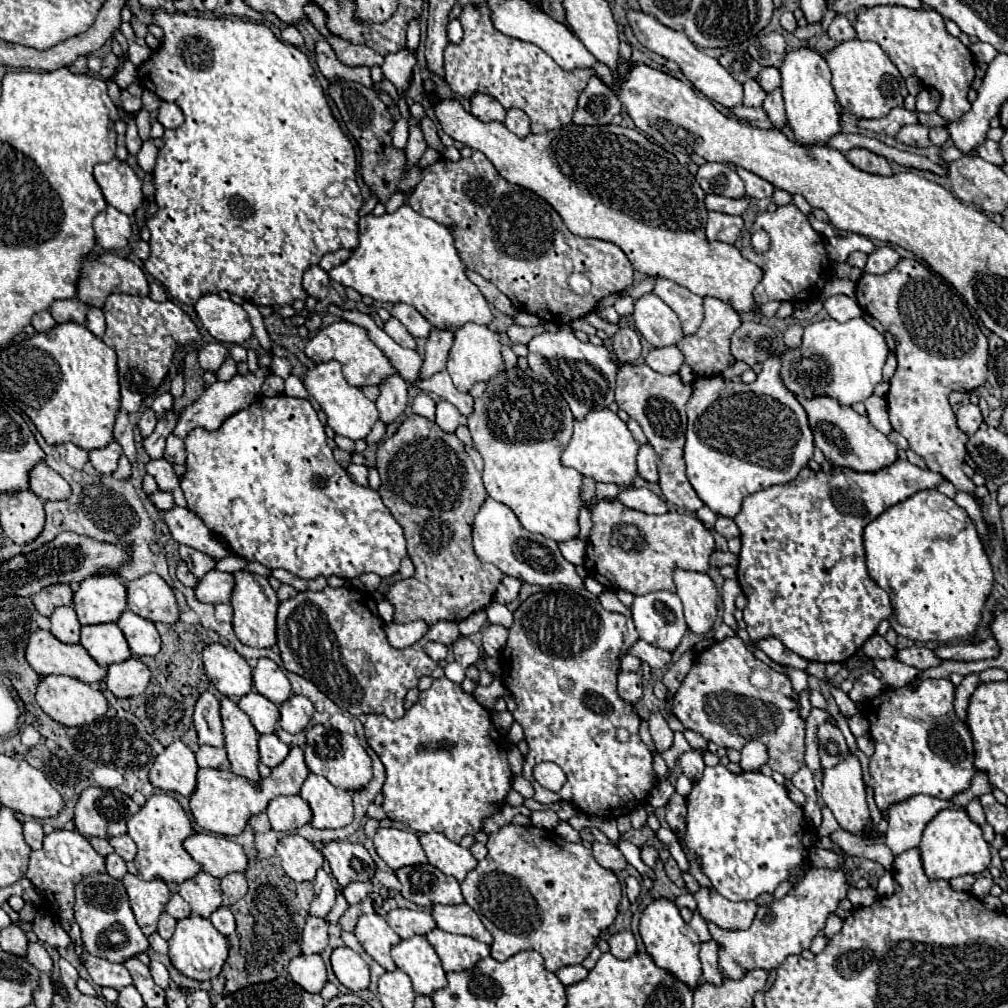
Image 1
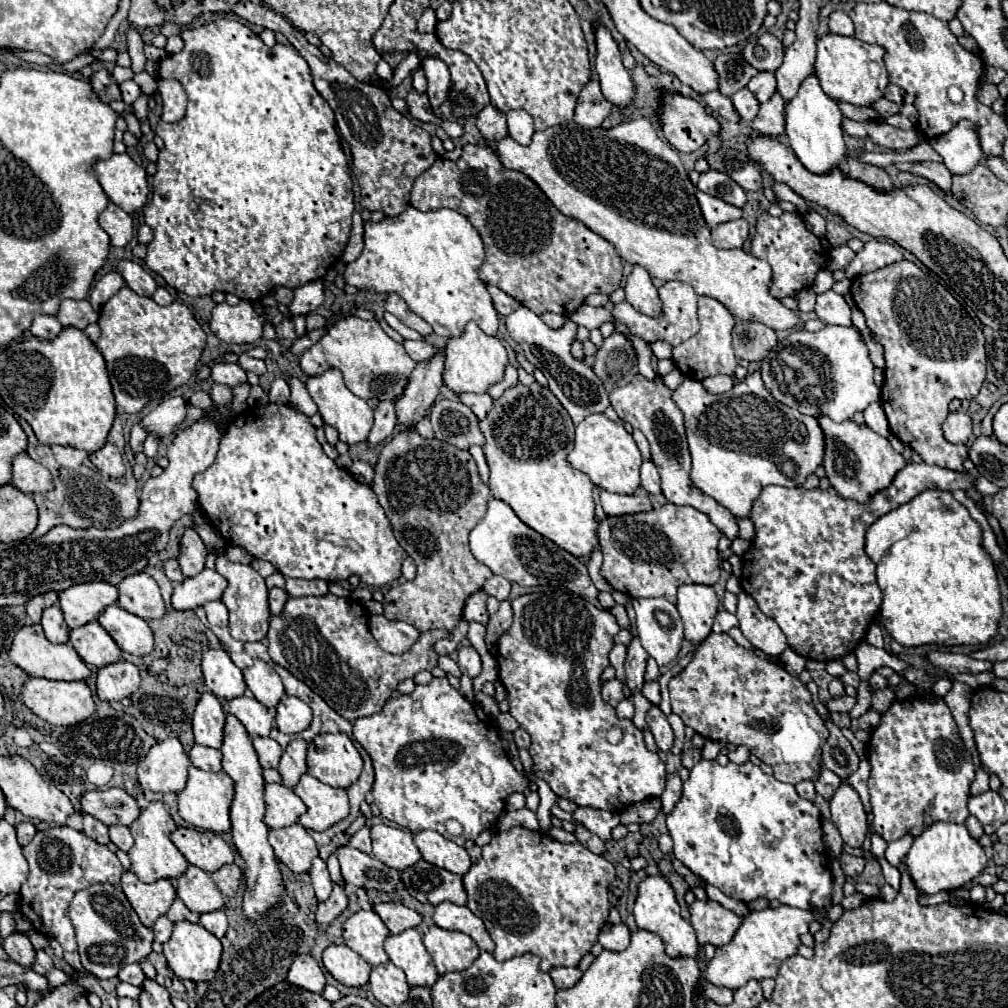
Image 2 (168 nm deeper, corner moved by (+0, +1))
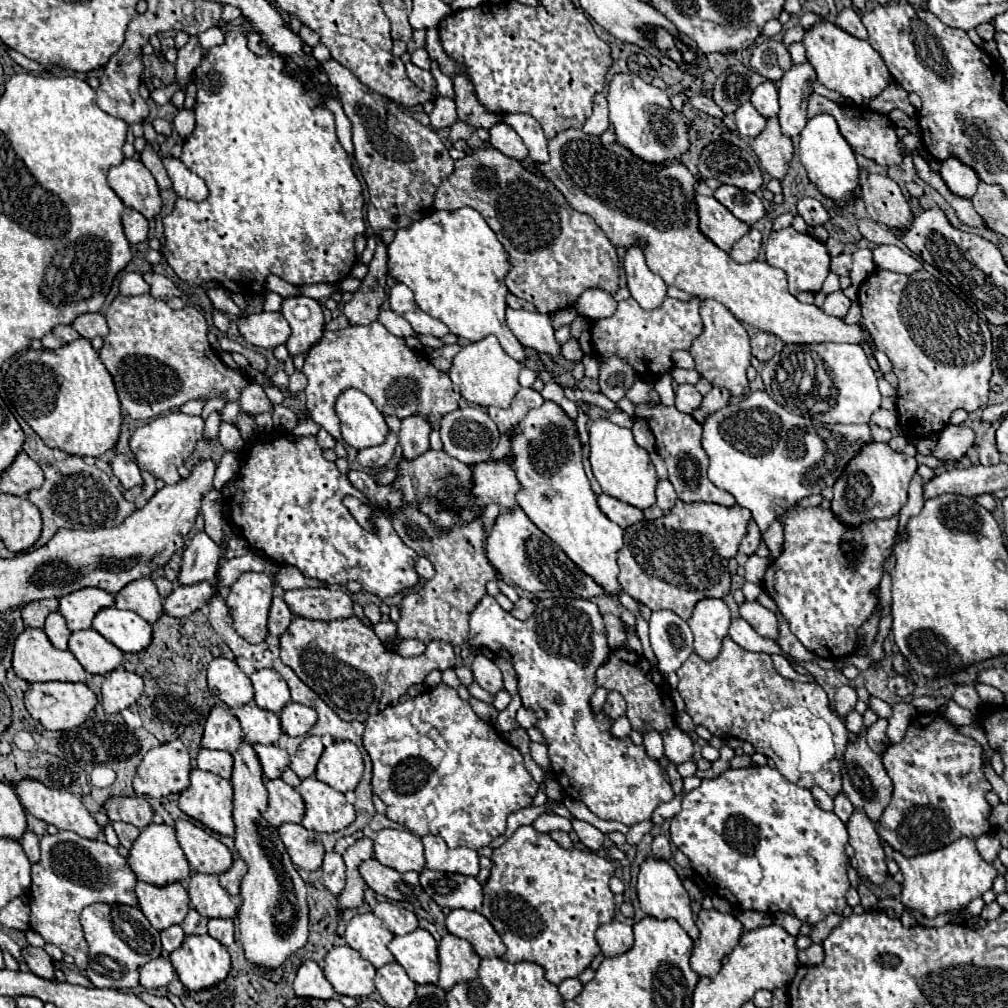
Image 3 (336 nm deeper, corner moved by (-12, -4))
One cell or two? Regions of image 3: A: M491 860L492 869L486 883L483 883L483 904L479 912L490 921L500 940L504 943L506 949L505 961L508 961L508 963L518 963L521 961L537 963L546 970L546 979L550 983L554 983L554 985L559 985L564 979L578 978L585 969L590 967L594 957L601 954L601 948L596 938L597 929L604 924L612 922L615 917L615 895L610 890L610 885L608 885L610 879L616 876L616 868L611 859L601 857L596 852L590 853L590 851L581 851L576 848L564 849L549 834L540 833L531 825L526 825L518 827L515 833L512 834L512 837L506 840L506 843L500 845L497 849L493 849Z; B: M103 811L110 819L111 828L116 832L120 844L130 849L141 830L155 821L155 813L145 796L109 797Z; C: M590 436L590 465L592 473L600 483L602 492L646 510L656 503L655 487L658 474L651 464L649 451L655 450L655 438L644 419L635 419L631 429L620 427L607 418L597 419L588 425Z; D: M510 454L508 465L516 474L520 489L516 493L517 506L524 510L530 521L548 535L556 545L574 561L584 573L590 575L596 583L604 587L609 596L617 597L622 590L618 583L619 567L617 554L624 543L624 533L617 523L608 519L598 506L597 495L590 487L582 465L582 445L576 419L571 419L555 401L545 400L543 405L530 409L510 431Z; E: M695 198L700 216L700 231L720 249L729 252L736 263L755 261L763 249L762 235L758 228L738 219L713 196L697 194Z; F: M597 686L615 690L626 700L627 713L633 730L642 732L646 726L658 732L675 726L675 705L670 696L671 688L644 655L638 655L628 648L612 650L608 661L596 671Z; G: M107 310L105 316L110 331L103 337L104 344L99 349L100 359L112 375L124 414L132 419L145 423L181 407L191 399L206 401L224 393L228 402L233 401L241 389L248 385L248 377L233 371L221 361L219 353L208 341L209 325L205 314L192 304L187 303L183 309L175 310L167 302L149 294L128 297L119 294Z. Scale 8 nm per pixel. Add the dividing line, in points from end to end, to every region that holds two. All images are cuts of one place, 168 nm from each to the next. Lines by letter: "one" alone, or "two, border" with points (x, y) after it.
A: one
B: two, border (110, 823), (121, 820), (133, 824), (140, 830)
C: two, border (630, 429), (633, 438), (648, 451)
D: one
E: two, border (751, 226), (739, 239), (728, 251)
F: one
G: one

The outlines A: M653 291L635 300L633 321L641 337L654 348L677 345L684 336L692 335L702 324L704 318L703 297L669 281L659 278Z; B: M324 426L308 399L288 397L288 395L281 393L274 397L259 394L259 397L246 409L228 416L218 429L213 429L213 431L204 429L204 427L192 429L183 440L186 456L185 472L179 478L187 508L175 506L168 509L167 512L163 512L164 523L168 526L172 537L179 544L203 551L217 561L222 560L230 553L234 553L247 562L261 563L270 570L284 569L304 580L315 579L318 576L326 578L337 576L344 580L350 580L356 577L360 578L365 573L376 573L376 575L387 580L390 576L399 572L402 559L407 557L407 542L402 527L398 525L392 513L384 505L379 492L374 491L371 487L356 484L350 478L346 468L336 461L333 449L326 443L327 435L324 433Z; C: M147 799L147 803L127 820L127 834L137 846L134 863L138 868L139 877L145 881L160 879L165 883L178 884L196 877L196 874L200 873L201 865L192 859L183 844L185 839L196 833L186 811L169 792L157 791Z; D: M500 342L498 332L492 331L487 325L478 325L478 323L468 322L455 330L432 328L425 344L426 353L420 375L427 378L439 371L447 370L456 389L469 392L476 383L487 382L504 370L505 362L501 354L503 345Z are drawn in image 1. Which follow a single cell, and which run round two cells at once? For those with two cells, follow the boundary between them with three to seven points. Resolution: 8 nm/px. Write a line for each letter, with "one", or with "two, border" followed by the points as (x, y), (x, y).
A: two, border (651, 292), (655, 293), (677, 315), (684, 335)
B: two, border (187, 508), (210, 529), (231, 552)
C: one
D: two, border (455, 330), (446, 360), (447, 369)

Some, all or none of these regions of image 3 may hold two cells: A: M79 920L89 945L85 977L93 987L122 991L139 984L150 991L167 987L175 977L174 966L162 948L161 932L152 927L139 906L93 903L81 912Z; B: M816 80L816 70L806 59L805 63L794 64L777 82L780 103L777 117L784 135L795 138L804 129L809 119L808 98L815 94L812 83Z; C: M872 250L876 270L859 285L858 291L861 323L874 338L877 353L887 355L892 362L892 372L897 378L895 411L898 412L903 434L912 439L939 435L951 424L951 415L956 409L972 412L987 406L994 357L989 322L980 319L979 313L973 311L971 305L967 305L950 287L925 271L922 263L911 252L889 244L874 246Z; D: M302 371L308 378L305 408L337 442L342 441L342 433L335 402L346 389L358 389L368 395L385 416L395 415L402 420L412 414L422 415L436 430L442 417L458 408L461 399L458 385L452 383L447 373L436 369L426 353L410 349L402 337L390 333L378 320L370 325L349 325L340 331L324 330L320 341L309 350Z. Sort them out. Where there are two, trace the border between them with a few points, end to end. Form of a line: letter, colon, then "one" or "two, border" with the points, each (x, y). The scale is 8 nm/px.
A: two, border (163, 953), (148, 960), (138, 970), (139, 983)
B: one
C: two, border (922, 268), (909, 274), (884, 269), (876, 270)
D: one

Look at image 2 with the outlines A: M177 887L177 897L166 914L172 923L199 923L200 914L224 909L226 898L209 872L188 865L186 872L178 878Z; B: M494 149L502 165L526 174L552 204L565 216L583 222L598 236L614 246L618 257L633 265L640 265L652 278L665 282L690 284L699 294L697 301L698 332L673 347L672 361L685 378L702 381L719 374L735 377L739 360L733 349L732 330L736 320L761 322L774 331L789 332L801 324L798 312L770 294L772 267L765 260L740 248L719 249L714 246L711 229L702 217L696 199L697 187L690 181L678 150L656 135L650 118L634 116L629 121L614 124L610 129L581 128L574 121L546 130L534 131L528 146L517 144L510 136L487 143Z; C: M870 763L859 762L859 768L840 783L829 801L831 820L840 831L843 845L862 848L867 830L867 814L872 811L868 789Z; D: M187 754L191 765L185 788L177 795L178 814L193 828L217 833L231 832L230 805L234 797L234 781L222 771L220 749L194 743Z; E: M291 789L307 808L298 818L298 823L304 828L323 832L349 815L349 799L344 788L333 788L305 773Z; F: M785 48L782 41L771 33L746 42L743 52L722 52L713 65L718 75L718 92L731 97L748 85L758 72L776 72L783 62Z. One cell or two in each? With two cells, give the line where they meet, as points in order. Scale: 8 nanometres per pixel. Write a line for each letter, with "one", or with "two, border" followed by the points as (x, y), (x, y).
A: two, border (176, 897), (188, 908), (199, 915)
B: two, border (699, 296), (708, 295), (717, 299), (736, 319)
C: two, border (847, 781), (859, 795), (859, 800), (866, 815)
D: two, border (190, 765), (210, 771), (221, 771)
E: one
F: two, border (742, 54), (749, 63), (759, 70)

